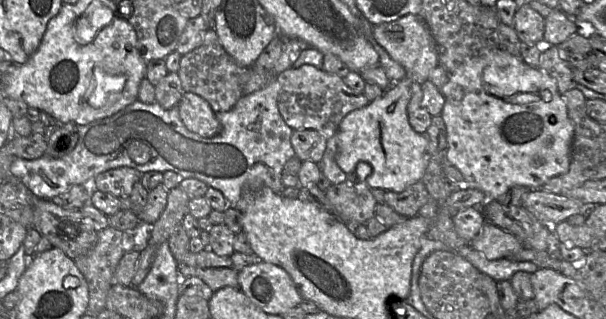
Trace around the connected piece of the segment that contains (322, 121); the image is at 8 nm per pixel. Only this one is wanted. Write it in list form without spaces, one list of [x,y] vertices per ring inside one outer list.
[[[312,65],[290,68],[276,74],[280,84],[278,109],[284,122],[295,130],[315,130],[326,140],[333,138],[340,123],[350,112],[369,104],[363,93],[357,93],[343,82],[343,78],[331,75]]]

